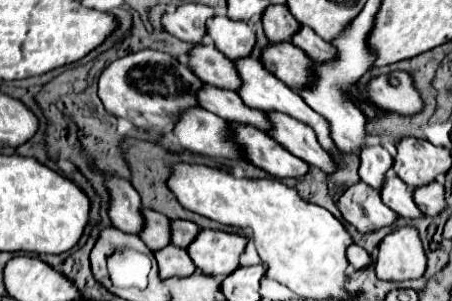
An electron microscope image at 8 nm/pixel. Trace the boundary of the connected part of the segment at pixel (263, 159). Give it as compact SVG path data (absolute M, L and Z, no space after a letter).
M231 123L231 125L235 127L233 129L235 137L241 143L247 159L259 169L265 169L267 173L271 173L273 177L299 179L303 177L303 173L307 173L307 169L311 169L307 161L301 161L293 153L287 153L287 149L283 149L265 131L259 131L251 125L239 125L239 123Z

